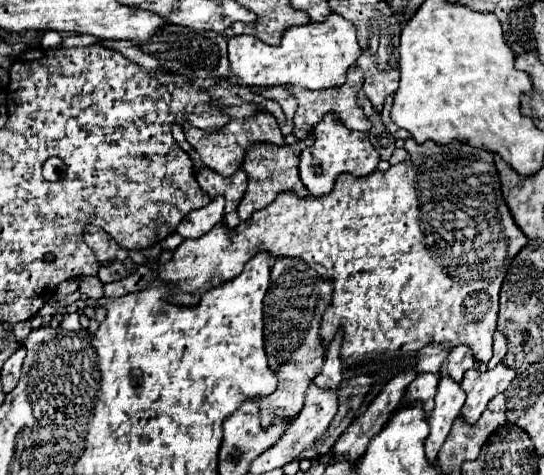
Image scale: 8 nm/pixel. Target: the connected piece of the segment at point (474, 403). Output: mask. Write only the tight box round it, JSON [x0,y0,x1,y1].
[461,362,517,424]

